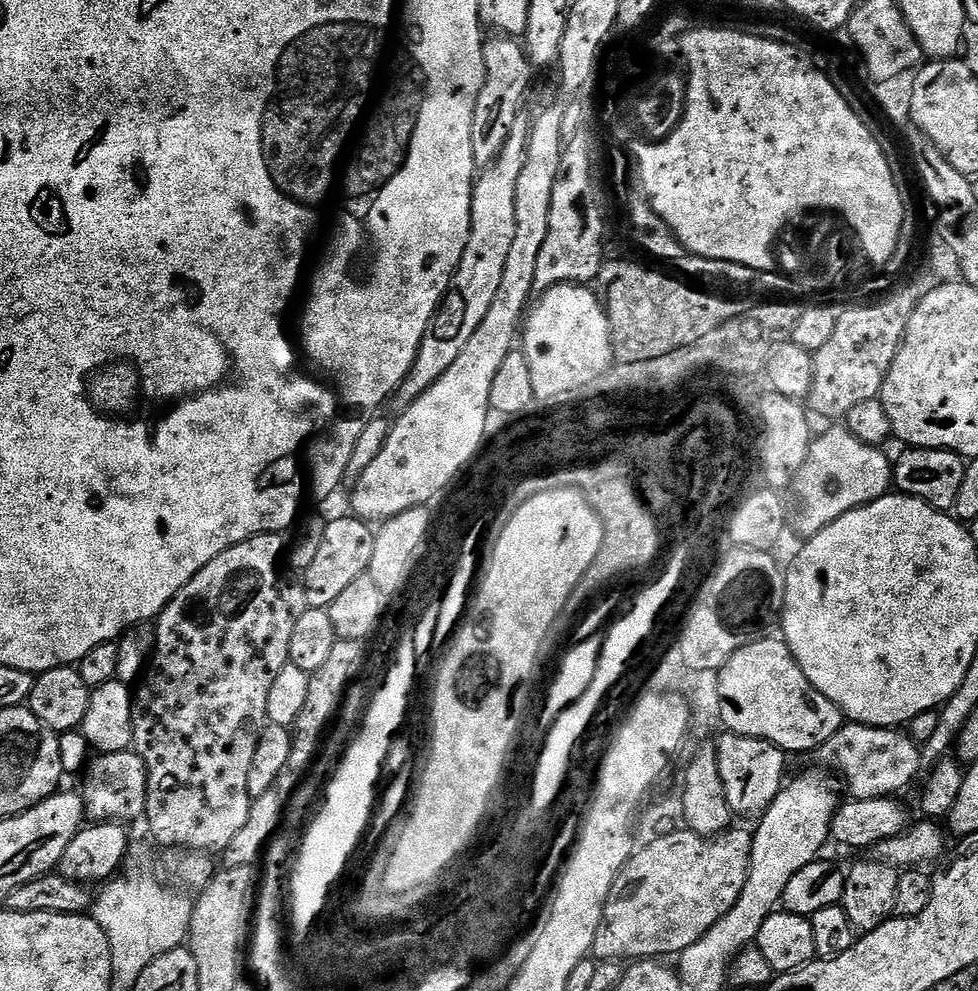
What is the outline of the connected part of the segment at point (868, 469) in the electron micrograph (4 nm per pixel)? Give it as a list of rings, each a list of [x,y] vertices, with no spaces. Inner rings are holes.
[[[832,426],[829,432],[824,432],[813,439],[808,448],[806,460],[796,474],[794,489],[796,488],[796,500],[800,503],[800,528],[805,532],[805,537],[811,538],[817,532],[823,530],[830,522],[834,522],[842,514],[846,514],[855,508],[861,508],[863,504],[874,502],[878,498],[889,495],[893,487],[892,478],[893,461],[877,445],[858,442],[854,434],[848,432],[847,427]]]

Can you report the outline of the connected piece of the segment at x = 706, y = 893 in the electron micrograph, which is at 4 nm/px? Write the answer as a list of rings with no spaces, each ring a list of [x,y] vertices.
[[[739,826],[727,828],[725,832],[719,832],[716,836],[700,836],[696,832],[679,830],[672,834],[667,834],[666,837],[658,838],[657,841],[645,843],[643,847],[632,853],[624,868],[617,874],[613,888],[610,890],[608,901],[605,904],[602,922],[598,926],[598,934],[594,938],[591,955],[600,962],[606,960],[639,962],[645,958],[668,958],[664,956],[672,955],[672,957],[675,957],[677,954],[685,952],[694,942],[698,942],[698,938],[702,938],[702,934],[706,934],[706,930],[710,930],[710,926],[714,926],[718,922],[718,918],[722,918],[728,913],[730,906],[738,898],[738,894],[742,894],[742,886],[746,882],[746,874],[750,866],[751,853],[752,832],[749,829],[739,828]]]

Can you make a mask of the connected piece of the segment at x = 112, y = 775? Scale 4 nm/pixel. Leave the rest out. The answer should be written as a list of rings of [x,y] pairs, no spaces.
[[[135,750],[97,755],[89,763],[84,778],[82,795],[89,821],[129,822],[128,820],[141,819],[144,816],[148,797],[148,771],[146,762],[142,762],[142,758]]]

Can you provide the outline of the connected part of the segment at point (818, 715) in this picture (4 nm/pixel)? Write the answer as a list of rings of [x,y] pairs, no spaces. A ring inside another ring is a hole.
[[[761,638],[742,646],[720,667],[718,691],[723,727],[778,746],[785,754],[815,753],[846,723],[846,717],[802,674],[783,639]]]

